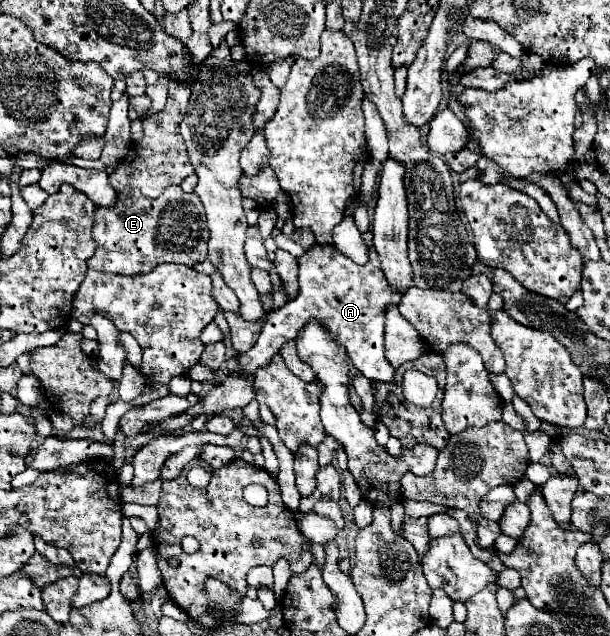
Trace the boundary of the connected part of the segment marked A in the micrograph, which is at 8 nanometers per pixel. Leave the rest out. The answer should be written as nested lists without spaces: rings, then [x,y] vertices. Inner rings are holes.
[[[364,233],[364,239],[370,245],[370,259],[366,265],[356,265],[338,249],[330,245],[314,245],[306,251],[306,255],[300,257],[300,293],[296,299],[288,301],[284,307],[274,309],[266,315],[266,323],[262,327],[262,333],[256,341],[256,345],[242,353],[238,357],[238,369],[232,371],[222,383],[218,383],[214,389],[210,389],[204,399],[198,401],[198,405],[188,407],[186,413],[180,413],[178,417],[164,419],[154,425],[146,425],[144,433],[164,433],[172,435],[184,427],[190,425],[192,419],[198,415],[216,415],[226,409],[242,409],[254,399],[254,373],[260,367],[266,367],[272,363],[272,357],[282,349],[284,343],[292,341],[302,325],[310,321],[310,317],[322,321],[330,335],[346,347],[348,357],[352,359],[352,365],[362,373],[366,379],[374,381],[390,381],[394,377],[392,365],[384,357],[384,341],[382,341],[382,329],[384,329],[384,315],[386,305],[398,305],[402,295],[394,293],[390,285],[386,283],[386,277],[380,269],[378,255],[372,249],[372,233]]]

